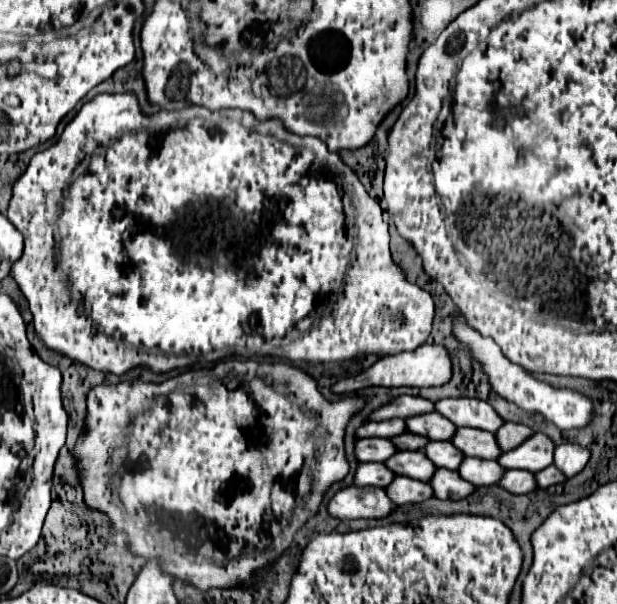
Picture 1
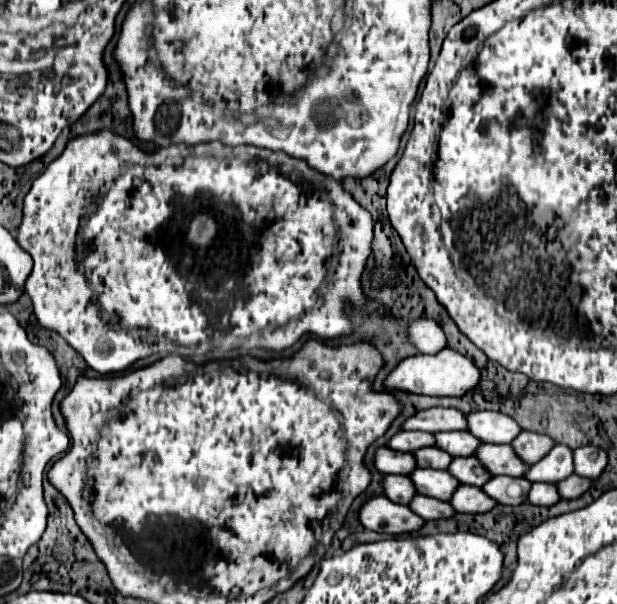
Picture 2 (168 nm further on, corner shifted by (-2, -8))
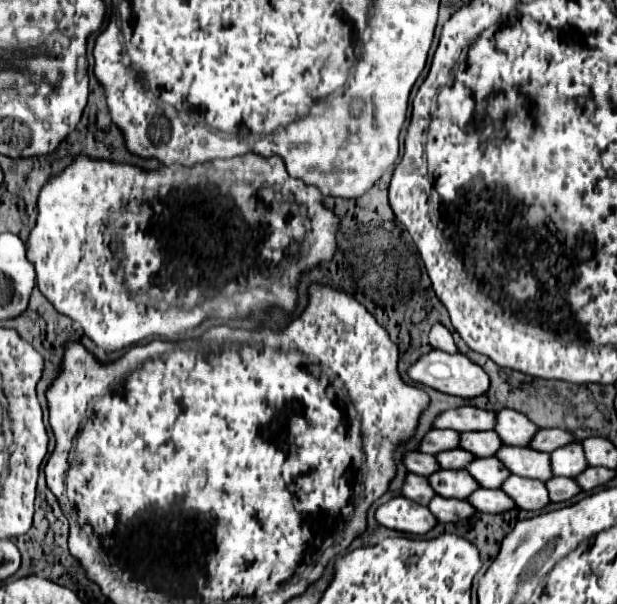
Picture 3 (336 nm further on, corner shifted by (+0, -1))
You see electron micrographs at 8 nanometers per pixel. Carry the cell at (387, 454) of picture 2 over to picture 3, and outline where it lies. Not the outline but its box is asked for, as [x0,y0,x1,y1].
[403,451,439,475]

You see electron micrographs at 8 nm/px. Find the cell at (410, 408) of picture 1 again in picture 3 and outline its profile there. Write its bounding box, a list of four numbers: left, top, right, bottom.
[433,407,493,431]

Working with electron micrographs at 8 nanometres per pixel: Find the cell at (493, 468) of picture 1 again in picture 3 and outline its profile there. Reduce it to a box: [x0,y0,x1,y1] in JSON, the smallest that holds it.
[501,475,549,511]

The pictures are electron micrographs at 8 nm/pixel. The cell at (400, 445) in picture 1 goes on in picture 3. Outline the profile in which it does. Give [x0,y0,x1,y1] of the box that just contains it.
[435,449,473,469]

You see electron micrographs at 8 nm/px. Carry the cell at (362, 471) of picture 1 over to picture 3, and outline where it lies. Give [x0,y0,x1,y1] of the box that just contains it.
[401,473,435,505]

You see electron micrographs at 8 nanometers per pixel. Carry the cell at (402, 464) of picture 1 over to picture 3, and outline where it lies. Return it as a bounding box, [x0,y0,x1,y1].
[427,469,479,499]

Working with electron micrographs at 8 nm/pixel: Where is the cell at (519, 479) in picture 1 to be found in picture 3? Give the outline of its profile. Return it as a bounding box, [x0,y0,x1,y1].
[545,477,581,501]

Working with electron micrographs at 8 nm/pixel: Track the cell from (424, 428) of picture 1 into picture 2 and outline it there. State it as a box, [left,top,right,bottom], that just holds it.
[435,432,483,458]

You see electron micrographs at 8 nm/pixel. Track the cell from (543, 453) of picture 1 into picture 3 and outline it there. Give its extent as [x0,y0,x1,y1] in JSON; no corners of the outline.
[551,441,587,477]

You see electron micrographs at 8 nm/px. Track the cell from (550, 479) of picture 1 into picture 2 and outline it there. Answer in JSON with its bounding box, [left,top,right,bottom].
[557,474,593,498]

